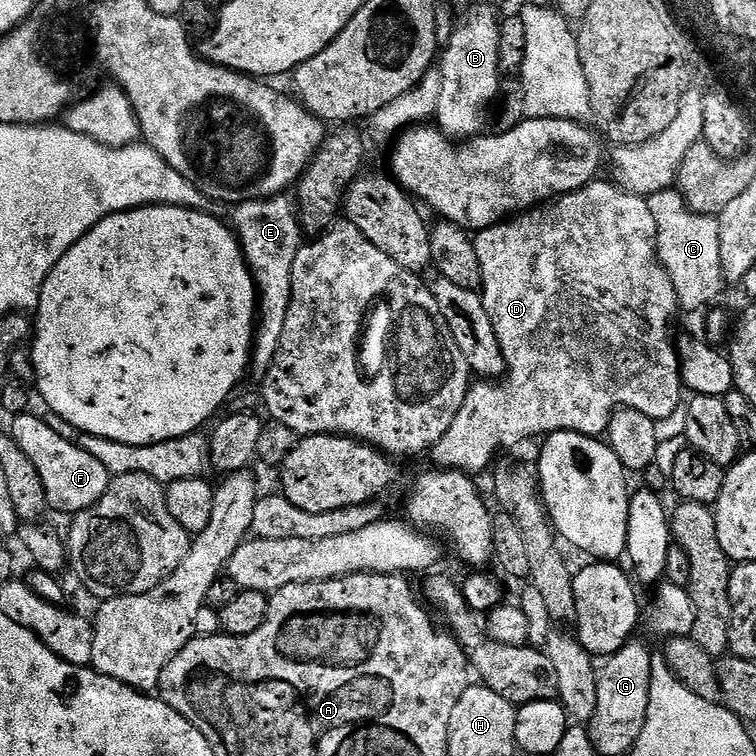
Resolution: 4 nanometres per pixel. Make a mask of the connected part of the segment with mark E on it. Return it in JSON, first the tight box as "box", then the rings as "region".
{"box":[230,194,304,378],"region":[[[286,194],[264,200],[248,200],[237,205],[231,212],[233,214],[230,224],[233,233],[240,243],[245,264],[249,267],[257,287],[258,319],[254,330],[250,370],[256,377],[262,378],[268,372],[283,336],[284,310],[289,306],[292,293],[294,258],[303,245],[304,232],[295,203]]]}

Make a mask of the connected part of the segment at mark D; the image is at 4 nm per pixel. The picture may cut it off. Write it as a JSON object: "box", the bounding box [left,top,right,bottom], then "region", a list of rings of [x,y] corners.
{"box":[434,182,682,474],"region":[[[593,182],[584,188],[579,188],[573,192],[567,192],[565,196],[558,196],[555,200],[547,201],[543,204],[536,205],[535,208],[528,209],[527,212],[522,212],[513,215],[511,218],[495,224],[492,228],[485,228],[484,231],[475,233],[474,243],[476,246],[476,253],[478,254],[478,262],[480,263],[480,283],[482,285],[482,297],[487,314],[490,316],[490,322],[493,323],[494,333],[497,334],[498,346],[501,347],[502,354],[505,356],[507,364],[506,379],[501,383],[501,388],[480,388],[477,390],[469,391],[466,402],[462,406],[462,410],[458,410],[458,418],[454,418],[454,422],[450,426],[450,430],[446,430],[446,434],[442,434],[442,438],[436,444],[434,455],[441,469],[451,470],[453,472],[467,472],[469,474],[477,474],[476,472],[489,471],[490,461],[492,455],[495,454],[496,448],[500,448],[505,444],[506,447],[512,448],[519,442],[521,432],[524,436],[540,436],[551,434],[554,432],[577,432],[583,436],[595,436],[597,438],[603,437],[607,433],[608,425],[612,420],[613,413],[619,409],[632,409],[634,411],[641,411],[646,414],[650,419],[663,422],[668,420],[676,411],[681,411],[682,400],[680,404],[680,390],[682,391],[681,383],[681,357],[678,355],[677,345],[672,345],[672,340],[668,337],[668,327],[672,324],[672,319],[675,318],[676,312],[678,313],[678,305],[676,303],[676,291],[670,282],[670,278],[666,274],[666,270],[660,264],[660,255],[656,252],[656,223],[654,222],[654,214],[650,214],[648,209],[648,202],[645,197],[632,196],[630,193],[624,191],[622,188],[617,188],[615,183],[607,182],[608,184],[600,184],[601,182]]]}

